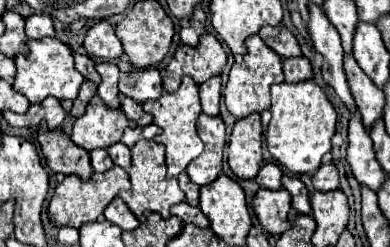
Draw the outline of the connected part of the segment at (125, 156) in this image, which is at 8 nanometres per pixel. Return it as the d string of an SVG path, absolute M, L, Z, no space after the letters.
M123 142L113 144L107 152L109 152L111 160L113 160L117 166L121 166L121 168L125 168L125 170L131 166L131 152L129 152L129 148L127 148Z

